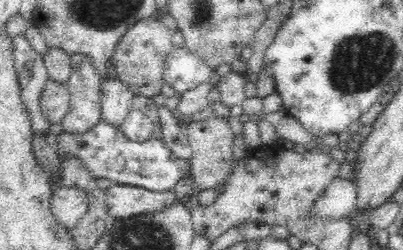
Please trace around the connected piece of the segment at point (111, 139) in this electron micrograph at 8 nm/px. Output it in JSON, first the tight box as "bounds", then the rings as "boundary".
{"bounds":[55,118,190,191],"boundary":[[[102,118],[83,135],[65,132],[58,135],[58,145],[55,150],[61,159],[68,155],[79,158],[95,179],[107,178],[115,184],[133,185],[147,191],[173,190],[175,184],[190,173],[189,160],[175,157],[165,147],[163,139],[151,137],[147,141],[133,142],[125,137],[120,128],[107,124]]]}

